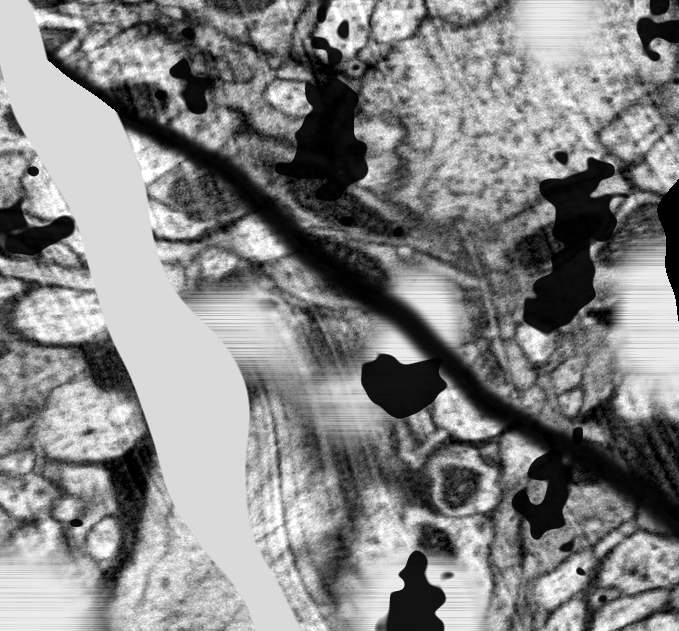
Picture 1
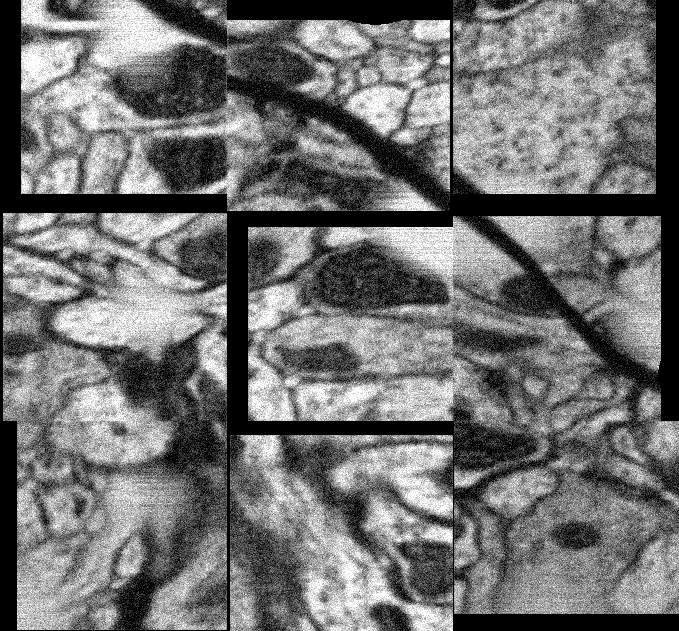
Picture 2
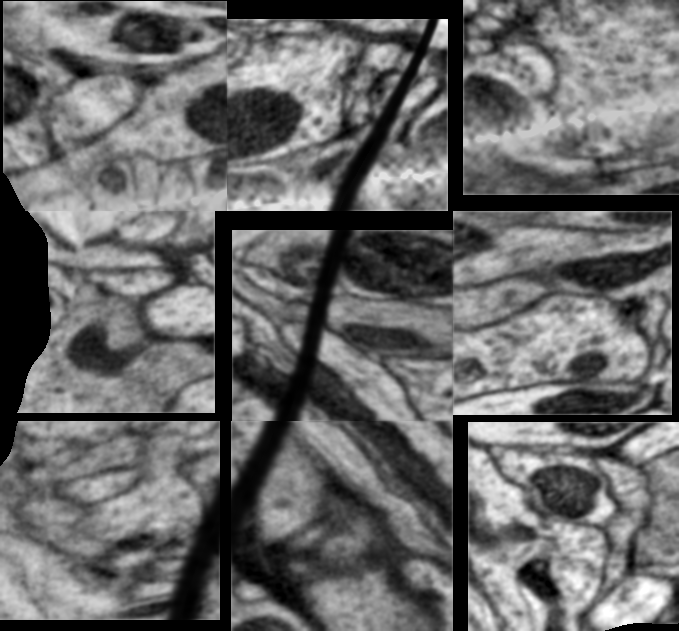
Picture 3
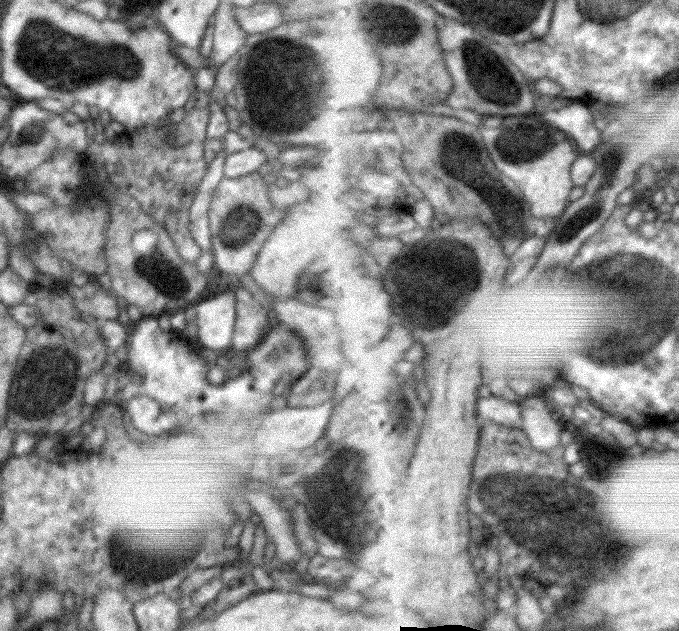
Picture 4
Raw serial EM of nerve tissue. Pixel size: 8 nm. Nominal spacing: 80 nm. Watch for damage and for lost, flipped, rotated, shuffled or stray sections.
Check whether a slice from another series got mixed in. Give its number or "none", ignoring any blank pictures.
4

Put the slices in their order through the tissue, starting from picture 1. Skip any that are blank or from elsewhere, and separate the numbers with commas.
1, 2, 3

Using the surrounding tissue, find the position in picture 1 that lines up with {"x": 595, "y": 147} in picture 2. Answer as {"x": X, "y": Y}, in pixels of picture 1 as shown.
{"x": 583, "y": 98}

